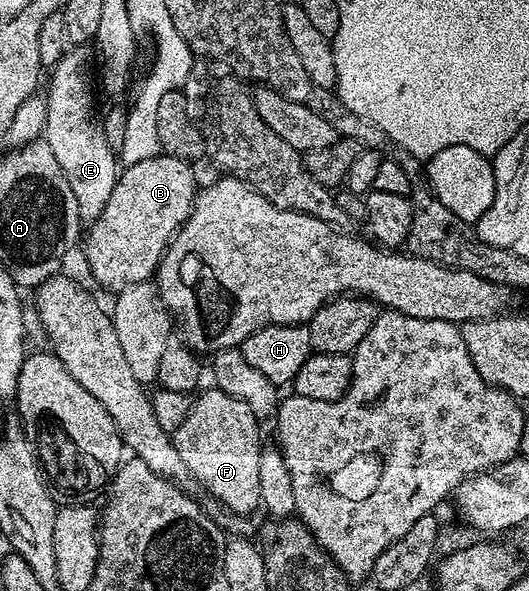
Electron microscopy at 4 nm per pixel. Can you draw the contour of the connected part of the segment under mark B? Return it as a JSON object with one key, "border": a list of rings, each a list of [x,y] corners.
{"border":[[[158,155],[120,170],[107,207],[103,207],[83,237],[89,273],[103,288],[120,291],[148,282],[156,274],[162,255],[197,200],[199,184],[193,169],[183,159]]]}

